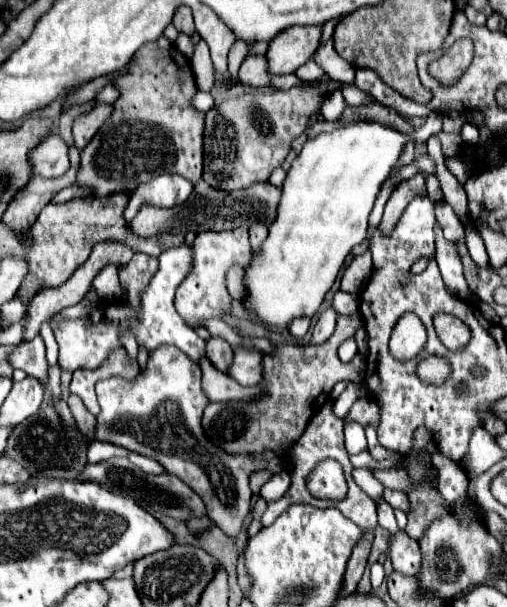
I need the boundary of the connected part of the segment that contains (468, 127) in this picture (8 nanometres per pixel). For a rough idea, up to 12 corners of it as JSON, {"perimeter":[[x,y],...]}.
{"perimeter":[[466,122],[460,136],[466,144],[476,144],[480,130]]}

